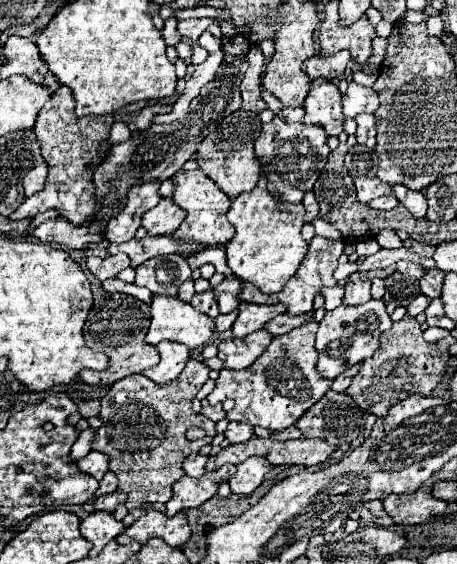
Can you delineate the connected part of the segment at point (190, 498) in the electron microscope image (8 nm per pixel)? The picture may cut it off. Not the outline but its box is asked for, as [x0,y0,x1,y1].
[167,465,235,515]

